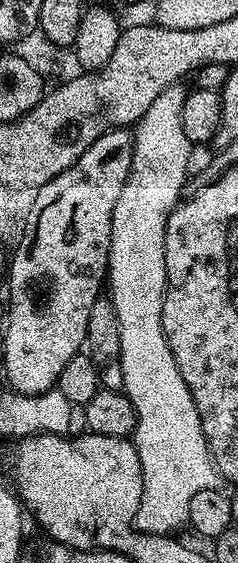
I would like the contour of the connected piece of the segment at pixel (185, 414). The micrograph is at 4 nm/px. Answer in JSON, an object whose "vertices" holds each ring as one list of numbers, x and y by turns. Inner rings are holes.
{"vertices":[[175,84,168,87,160,96,156,96,156,100,152,100,152,108,148,108,148,112,144,112,144,116,133,127,134,151,132,152,132,168,128,172,128,180,120,192,120,200,116,200,116,212,112,212,112,240,110,241,110,259,108,260,108,297,110,303,116,308,116,320,120,320,120,352,118,353,118,358,121,361,122,371,124,372,122,390,130,397,130,403,136,412,136,420,138,421,134,425,132,441,136,452,140,456,140,464,142,465,142,503,138,509,138,515,134,517,133,527,136,530,141,530,144,534,173,535,178,532,174,530,187,525,188,504,192,500,192,496,196,496,196,492,217,490,220,486,220,475,218,469,214,467,214,461,210,459,210,449,202,431,200,416,196,412,196,404,192,400,192,392,188,392,188,384,184,384,184,376,180,376,180,368,176,368,176,360,172,356,172,348,168,348,168,340,164,336,164,328,162,327,162,301,166,295,164,236,166,235,168,216,183,197,182,188,186,184,186,169,190,166,190,150,192,150,192,143,188,140,188,136,184,136,184,127,180,121,180,108,184,108,184,100,187,96,187,91,185,89,181,90,181,88,181,85]]}

